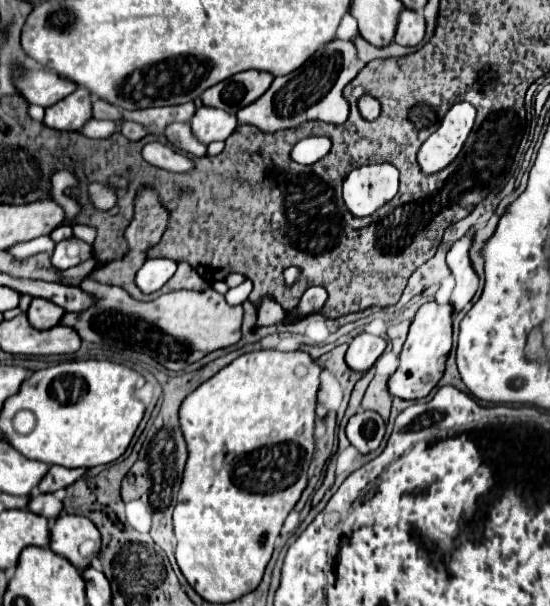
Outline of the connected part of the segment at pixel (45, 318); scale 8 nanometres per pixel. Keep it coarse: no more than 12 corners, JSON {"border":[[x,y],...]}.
{"border":[[33,298],[25,312],[29,324],[47,330],[59,324],[63,308],[45,298]]}

